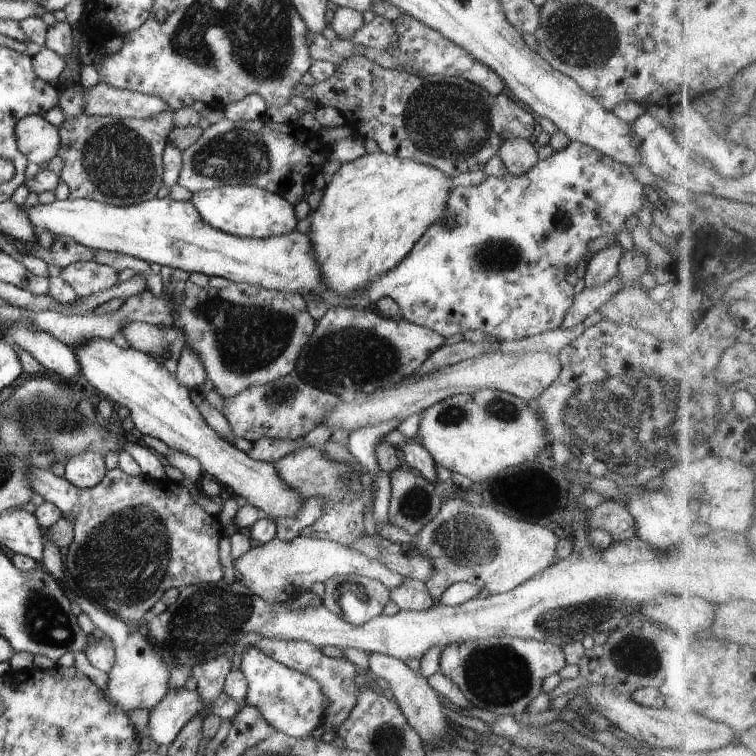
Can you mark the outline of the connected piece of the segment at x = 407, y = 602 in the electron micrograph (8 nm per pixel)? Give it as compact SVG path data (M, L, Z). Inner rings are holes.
M406 578L402 586L390 589L390 598L405 611L422 611L434 606L434 600L422 580Z

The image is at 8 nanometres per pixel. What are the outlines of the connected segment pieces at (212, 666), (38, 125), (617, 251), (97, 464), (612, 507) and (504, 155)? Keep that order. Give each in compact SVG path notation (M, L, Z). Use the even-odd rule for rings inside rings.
M220 654L220 656L216 656L216 658L206 658L204 662L200 662L200 664L196 664L196 666L192 667L191 674L196 678L197 690L198 694L202 694L204 698L204 702L208 704L212 704L220 694L223 693L225 678L228 676L228 673L232 670L232 660L230 661L226 655Z
M30 115L16 122L16 142L29 162L50 162L58 154L58 129L43 115Z
M618 241L606 248L595 252L587 259L586 271L584 274L585 286L594 288L600 284L606 284L608 280L618 274L618 262L624 254L624 248Z
M82 452L70 458L64 466L64 478L81 489L94 488L106 476L107 468L100 454Z
M616 500L603 501L596 508L588 511L588 528L604 528L613 536L613 540L632 540L636 536L636 528L634 528L634 517L626 510L626 507Z
M508 138L498 150L498 156L504 162L510 174L522 174L532 170L538 162L538 147L532 140Z

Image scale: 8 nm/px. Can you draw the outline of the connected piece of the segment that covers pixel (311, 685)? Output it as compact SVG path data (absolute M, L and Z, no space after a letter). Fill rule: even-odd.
M254 646L242 653L240 669L248 680L248 692L244 698L246 705L256 706L262 712L262 716L270 722L270 726L288 736L300 737L311 735L322 725L326 700L322 694L322 687L314 678L282 666Z

